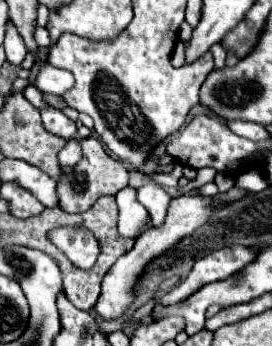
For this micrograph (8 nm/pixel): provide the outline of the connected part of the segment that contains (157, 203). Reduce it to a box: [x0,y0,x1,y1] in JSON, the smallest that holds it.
[137,182,171,228]

